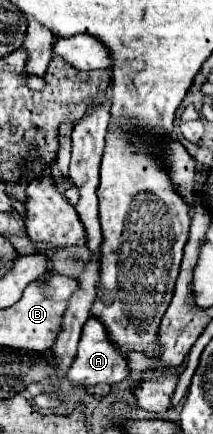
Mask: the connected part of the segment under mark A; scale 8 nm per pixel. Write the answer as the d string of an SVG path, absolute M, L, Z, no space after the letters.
M91 316L83 326L83 332L79 338L79 350L77 350L77 356L69 368L69 380L75 386L91 386L91 384L101 384L101 382L103 384L117 384L117 382L125 380L127 374L129 374L129 368L127 368L125 356L119 352L115 342L111 342L103 322Z

